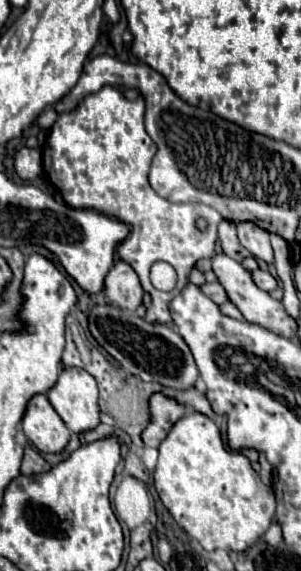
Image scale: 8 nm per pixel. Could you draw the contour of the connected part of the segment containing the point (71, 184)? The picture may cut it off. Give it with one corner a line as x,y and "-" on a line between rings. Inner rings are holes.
105,85
103,91
95,95
99,101
81,101
77,109
73,109
69,115
59,115
53,123
45,145
43,145
43,171
47,173
49,181
61,191
65,203
69,207
81,207
81,209
95,209
99,213
105,213
121,223
127,223
131,227
129,239
123,239
117,247
119,257
129,263
135,273
139,275
139,281
143,289
151,295
151,305
147,307
145,319
151,323
171,323
169,315
169,301
187,285
187,273
195,267
197,259
211,259
215,255
217,245
217,225
223,219
213,207
203,203
169,203
167,199
159,197
151,185
149,185
149,167
151,159
157,151
155,143
145,131
143,125
143,113
145,113
145,101
139,97
135,101
125,99
125,95
113,87
-
203,217
207,221
207,229
199,231
195,225
195,219
-
155,261
165,261
177,271
177,285
173,291
159,291
149,281
149,269

